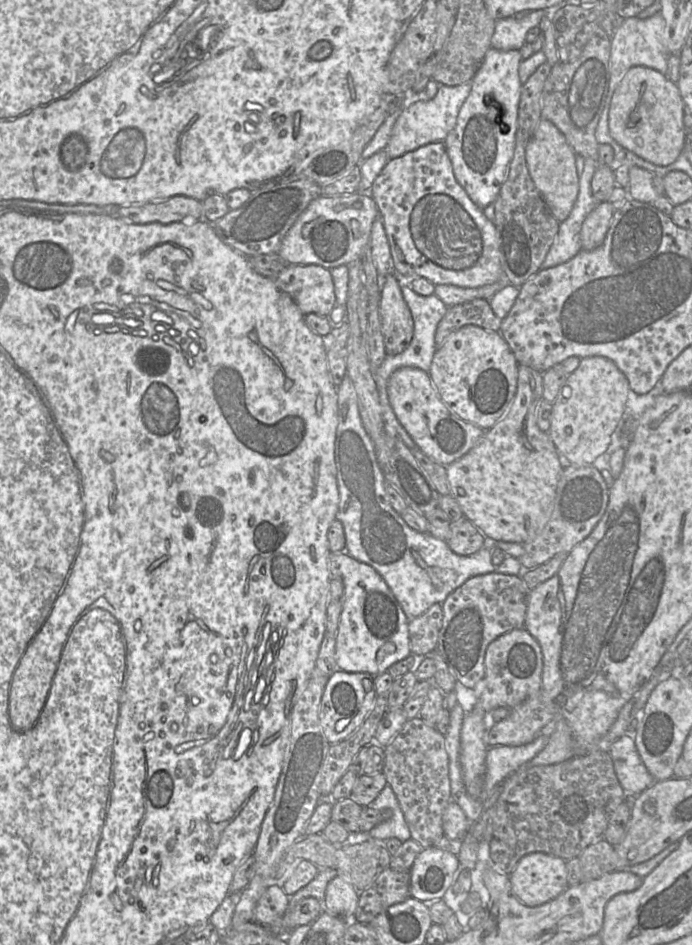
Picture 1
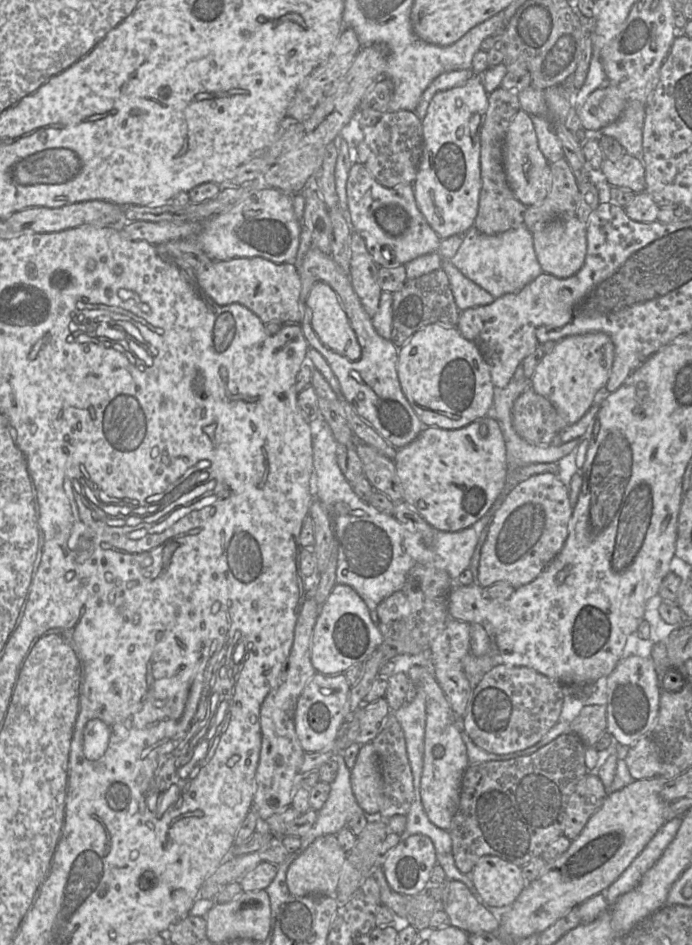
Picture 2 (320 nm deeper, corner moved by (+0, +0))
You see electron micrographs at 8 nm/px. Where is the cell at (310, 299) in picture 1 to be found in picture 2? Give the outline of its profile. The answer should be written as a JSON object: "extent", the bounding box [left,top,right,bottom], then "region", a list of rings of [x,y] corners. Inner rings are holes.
{"extent":[195,257,304,324],"region":[[[262,257],[212,261],[195,270],[195,278],[203,293],[214,303],[239,303],[256,314],[264,324],[300,324],[304,318],[300,299],[302,284],[293,263],[274,263]]]}

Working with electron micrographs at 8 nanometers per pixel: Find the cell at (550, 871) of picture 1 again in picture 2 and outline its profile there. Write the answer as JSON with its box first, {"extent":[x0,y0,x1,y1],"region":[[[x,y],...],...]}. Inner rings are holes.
{"extent":[469,856,527,907],"region":[[[482,856],[469,876],[485,907],[508,907],[527,885],[521,867],[496,856]]]}

